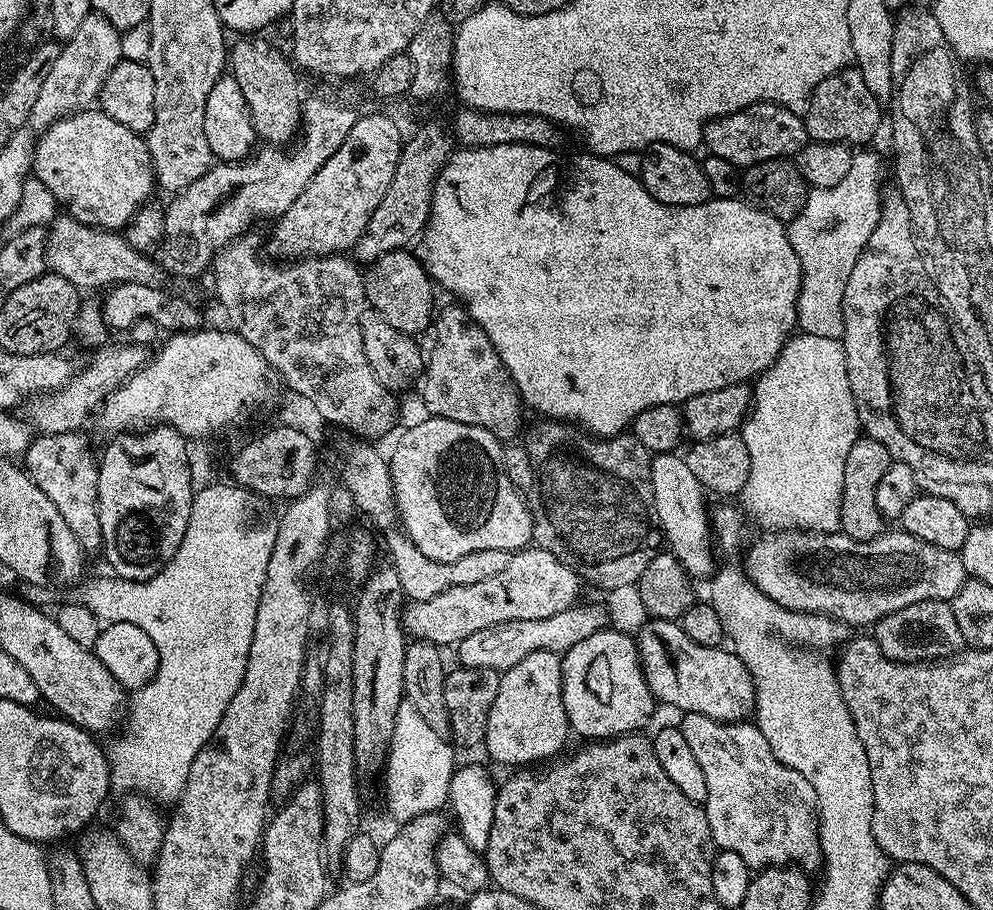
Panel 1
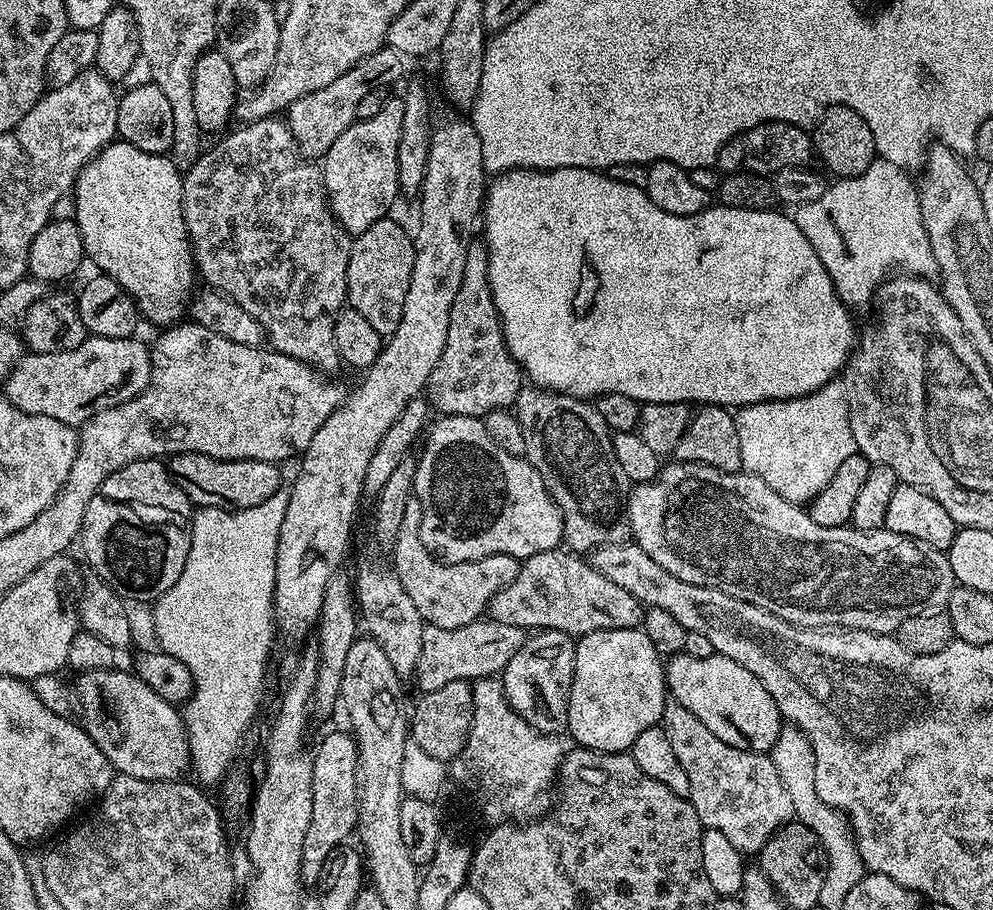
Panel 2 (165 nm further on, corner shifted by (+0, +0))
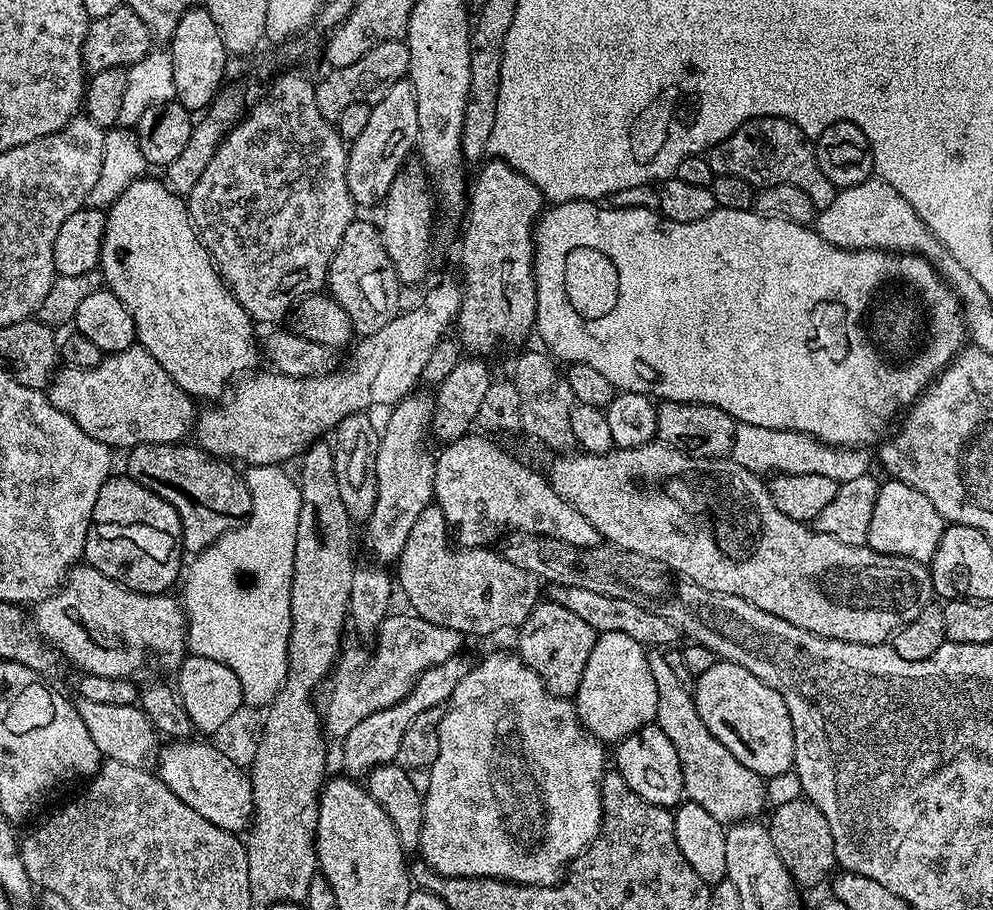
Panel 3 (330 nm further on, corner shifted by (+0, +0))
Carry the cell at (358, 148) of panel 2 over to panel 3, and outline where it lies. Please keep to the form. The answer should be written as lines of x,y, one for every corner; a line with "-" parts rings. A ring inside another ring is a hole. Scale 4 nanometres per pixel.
405,78
394,82
386,98
377,100
370,110
370,122
348,148
346,186
350,186
352,201
357,206
364,204
383,205
394,178
409,159
408,151
417,147
420,139
418,126
418,98
411,80

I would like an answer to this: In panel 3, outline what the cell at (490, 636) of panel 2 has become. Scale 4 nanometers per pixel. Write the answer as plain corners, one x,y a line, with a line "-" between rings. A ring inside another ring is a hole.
415,614
407,615
385,616
374,636
376,649
373,650
372,656
364,648
345,647
341,651
336,667
332,669
322,688
322,692
325,692
324,708
322,704
322,727
329,737
343,738
346,734
350,734
350,730
354,730
354,726
358,726
358,722
362,722
362,718
370,718
370,714
378,714
378,710
386,710
402,702
402,698
410,694
410,690
416,685
423,672
461,655
463,648
460,647
466,643
461,633
450,630
446,626
438,626
434,622
426,622

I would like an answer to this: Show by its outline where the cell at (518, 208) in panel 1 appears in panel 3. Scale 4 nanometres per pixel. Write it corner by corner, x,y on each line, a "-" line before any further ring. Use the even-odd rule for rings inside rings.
571,200
565,204
552,204
537,220
534,229
534,247
536,249
534,261
534,271
536,273
536,323
534,328
538,336
540,332
541,338
544,339
545,345
543,344
543,347
557,361
590,366
594,370
598,370
598,374
602,374
617,390
622,392
643,392
660,402
673,400
674,402
718,406
739,423
749,424
750,426
766,426
774,430
804,432
808,436
815,436
817,440
824,441
825,444
834,444
842,448
859,448
869,446
868,444
872,443
875,445
885,435
884,427
896,415
899,417
901,413
915,404
921,391
927,388
930,382
935,381
937,375
944,371
944,367
960,353
961,348
965,347
966,344
964,313
960,306
960,298
945,283
940,273
933,268
932,263
925,260
923,256
898,252
879,252
873,248
851,252
848,248
839,248
830,242
826,242
826,238
822,238
811,227
795,224
789,220
779,220
777,216
762,216
755,210
726,210
717,207
706,218
702,218
698,222
674,222
660,215
659,211
650,209
613,208
594,200

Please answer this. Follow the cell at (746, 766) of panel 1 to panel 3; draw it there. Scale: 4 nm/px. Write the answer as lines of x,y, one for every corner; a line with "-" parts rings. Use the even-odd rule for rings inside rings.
649,651
648,665
654,674
654,686
658,686
658,710
654,724
655,727
662,730
662,734
666,734
666,738
670,738
670,742
674,742
674,750
678,750
678,762
682,766
685,797
691,803
702,806
702,810
709,812
713,818
718,818
718,822
725,826
739,824
742,820
756,820
759,817
759,812
766,808
768,799
765,777
754,774
754,770
742,766
742,762
738,762
738,758
734,758
734,754
730,754
730,750
726,750
726,746
722,746
722,742
718,742
718,738
714,738
710,734
710,730
706,730
702,718
698,718
696,713
693,693
682,690
676,675
669,667
669,663
666,662
663,651

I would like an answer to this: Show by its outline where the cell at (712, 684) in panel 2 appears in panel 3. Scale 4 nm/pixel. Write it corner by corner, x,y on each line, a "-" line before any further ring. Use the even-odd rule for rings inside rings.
717,659
706,674
695,677
694,699
696,713
706,730
710,730
742,766
765,778
793,771
794,726
790,722
790,710
786,710
786,702
778,690
754,678
750,670
729,660

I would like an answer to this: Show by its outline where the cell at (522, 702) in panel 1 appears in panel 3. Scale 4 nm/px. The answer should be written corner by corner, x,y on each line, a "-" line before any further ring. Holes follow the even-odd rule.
555,602
544,603
537,603
536,609
519,627
518,655
538,673
552,695
572,698
582,682
582,670
586,670
586,662
590,659
590,650
594,650
598,633
586,626
574,610
566,610
566,606

